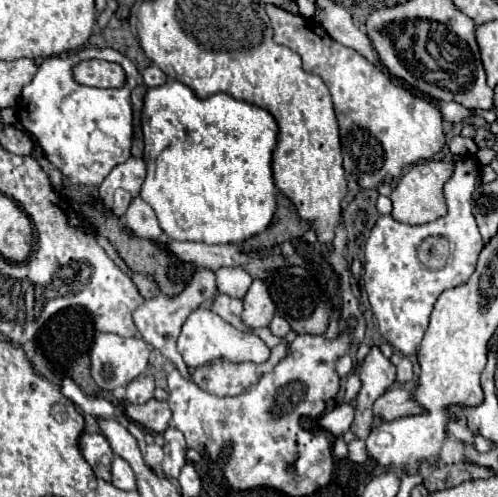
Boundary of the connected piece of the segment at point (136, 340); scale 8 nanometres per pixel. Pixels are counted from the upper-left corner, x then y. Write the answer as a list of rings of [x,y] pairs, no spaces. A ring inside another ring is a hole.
[[[100,333],[92,345],[92,379],[104,391],[126,387],[148,365],[150,349],[140,337]]]

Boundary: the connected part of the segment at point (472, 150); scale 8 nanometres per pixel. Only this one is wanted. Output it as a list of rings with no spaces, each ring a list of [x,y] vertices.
[[[461,135],[455,136],[451,140],[449,144],[449,149],[451,153],[454,155],[458,155],[458,154],[475,155],[478,151],[478,147],[473,139],[465,138],[465,137],[462,137]]]

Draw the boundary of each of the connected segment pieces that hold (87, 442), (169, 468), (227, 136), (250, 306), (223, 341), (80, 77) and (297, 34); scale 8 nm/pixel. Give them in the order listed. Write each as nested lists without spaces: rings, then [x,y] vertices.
[[[84,433],[80,439],[80,449],[82,449],[84,459],[94,469],[96,477],[110,481],[110,477],[112,477],[110,465],[112,465],[114,453],[112,453],[106,437],[102,437],[102,433]]]
[[[166,429],[164,431],[164,461],[162,471],[168,479],[178,479],[180,469],[186,463],[186,441],[184,435],[178,429]]]
[[[172,81],[146,91],[142,109],[142,133],[146,179],[140,197],[154,209],[158,223],[168,237],[176,241],[236,245],[270,225],[276,211],[272,151],[276,147],[278,125],[266,109],[238,101],[226,93],[198,99],[190,87],[180,81]]]
[[[254,279],[242,301],[244,301],[242,321],[246,327],[250,329],[266,327],[268,321],[274,317],[276,309],[272,305],[272,299],[268,297],[268,289],[264,289],[264,283],[260,279]]]
[[[202,307],[194,309],[188,315],[186,323],[182,325],[182,333],[178,337],[178,351],[182,353],[184,363],[188,367],[202,367],[220,357],[224,357],[228,361],[236,361],[236,363],[242,363],[242,361],[264,363],[270,357],[270,349],[262,339],[258,339],[252,333],[242,333],[242,331],[234,329],[232,325],[222,321],[220,315],[216,315],[210,309],[202,309]]]
[[[88,59],[74,65],[74,79],[88,87],[104,87],[104,89],[118,89],[124,87],[126,75],[118,63],[102,61],[102,59]]]
[[[264,5],[264,11],[268,13],[270,23],[274,27],[274,41],[278,45],[286,45],[292,51],[296,51],[302,57],[304,69],[320,75],[322,81],[326,83],[336,109],[344,169],[358,181],[362,189],[376,189],[388,177],[398,179],[404,167],[416,165],[440,153],[440,149],[444,147],[444,131],[442,131],[442,113],[436,107],[414,97],[410,91],[394,85],[386,75],[382,75],[370,61],[366,61],[354,49],[332,41],[328,33],[324,33],[324,29],[320,29],[320,25],[316,25],[312,19],[294,13],[284,13],[284,9],[276,9],[276,5]]]

